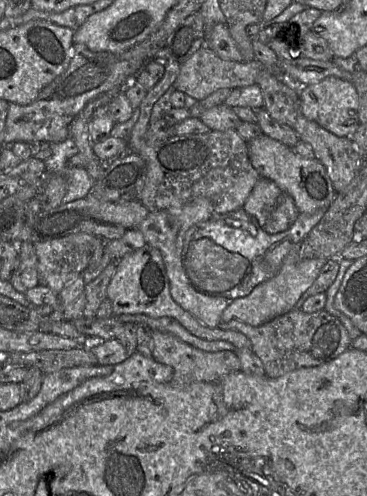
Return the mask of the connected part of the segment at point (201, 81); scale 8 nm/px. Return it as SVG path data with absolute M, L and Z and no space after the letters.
M203 46L186 62L181 64L174 87L185 95L201 101L219 89L228 88L232 90L254 85L256 77L262 68L263 65L257 60L252 62L225 61L210 48Z

